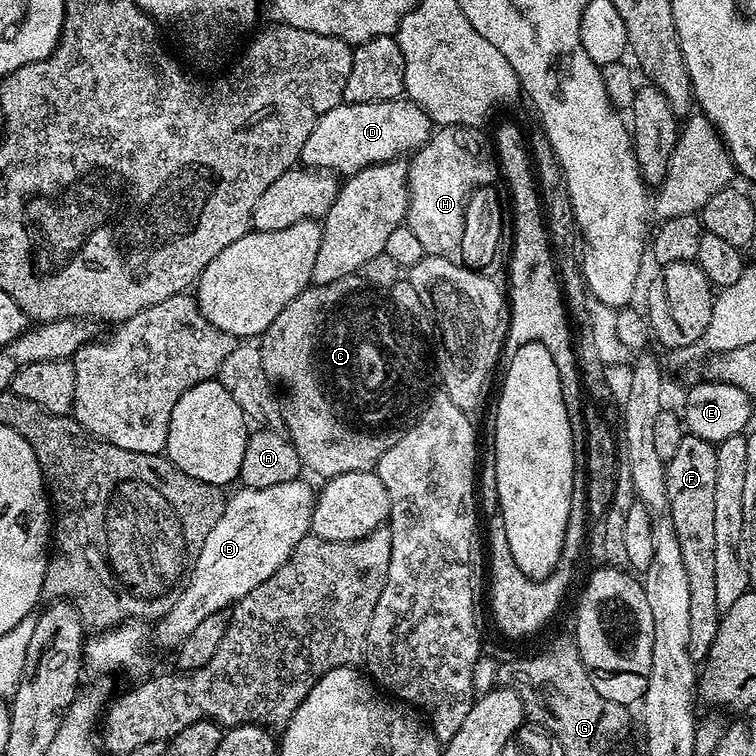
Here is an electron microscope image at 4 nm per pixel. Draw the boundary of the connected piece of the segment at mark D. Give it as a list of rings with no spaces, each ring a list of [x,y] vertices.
[[[409,98],[365,104],[342,102],[318,118],[318,126],[314,126],[310,138],[306,138],[306,146],[302,146],[300,164],[347,178],[371,164],[415,153],[428,143],[433,131],[434,123],[426,110]]]

